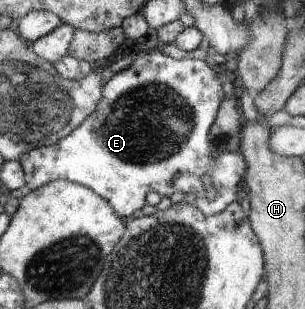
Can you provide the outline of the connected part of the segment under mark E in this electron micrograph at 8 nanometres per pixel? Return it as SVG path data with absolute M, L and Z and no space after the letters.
M159 48L137 55L129 68L104 83L97 108L77 128L54 145L35 147L21 154L18 161L24 170L25 187L35 190L57 179L82 184L104 198L123 220L133 217L147 204L145 196L151 191L161 197L170 197L174 192L195 194L195 205L205 216L225 210L235 201L246 166L239 150L218 153L209 140L209 129L225 97L219 74L205 61L174 59Z

